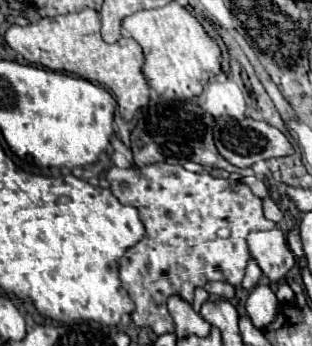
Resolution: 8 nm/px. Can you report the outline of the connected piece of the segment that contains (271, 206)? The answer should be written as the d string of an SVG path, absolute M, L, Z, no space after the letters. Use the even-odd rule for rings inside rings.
M266 197L266 199L262 199L262 205L264 205L264 215L266 215L266 219L270 219L270 221L280 221L282 219L282 211L278 209L278 205L270 199L270 197Z

